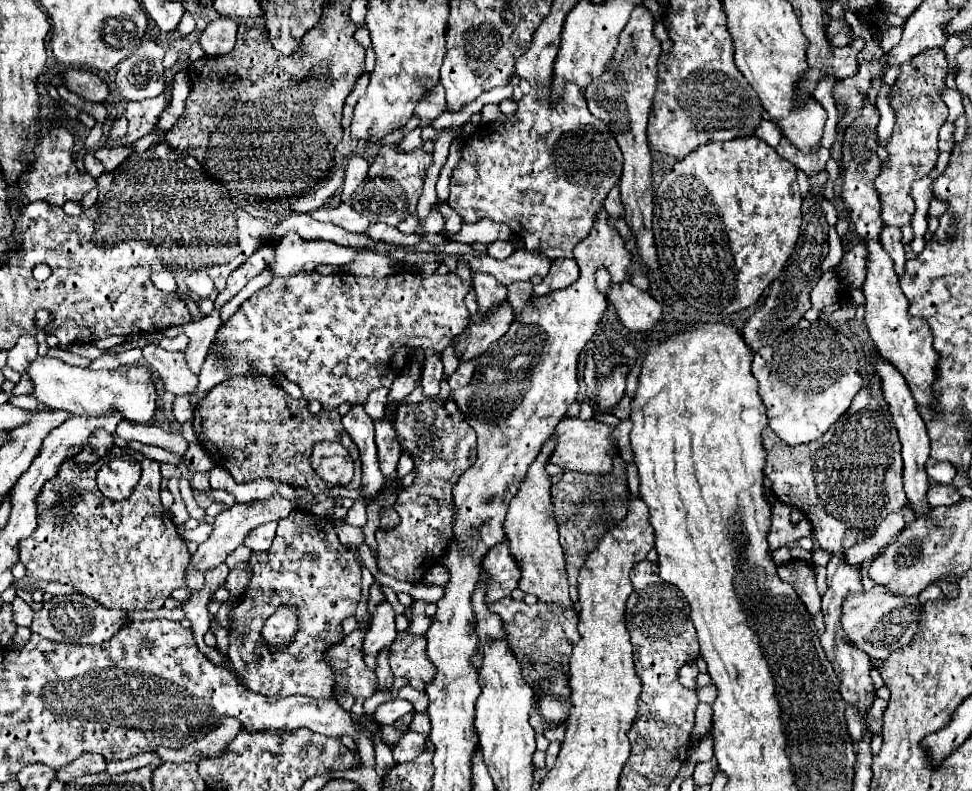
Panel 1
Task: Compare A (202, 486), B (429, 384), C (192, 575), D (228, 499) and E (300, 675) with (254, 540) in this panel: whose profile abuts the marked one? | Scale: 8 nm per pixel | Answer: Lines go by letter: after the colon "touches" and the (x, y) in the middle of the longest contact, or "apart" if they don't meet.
A: apart
B: apart
C: apart
D: apart
E: touches (272, 541)

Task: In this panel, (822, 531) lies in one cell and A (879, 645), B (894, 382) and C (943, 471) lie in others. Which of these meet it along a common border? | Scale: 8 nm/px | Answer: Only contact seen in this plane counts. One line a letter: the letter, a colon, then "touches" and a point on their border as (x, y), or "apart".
A: touches (843, 629)
B: touches (900, 454)
C: apart

